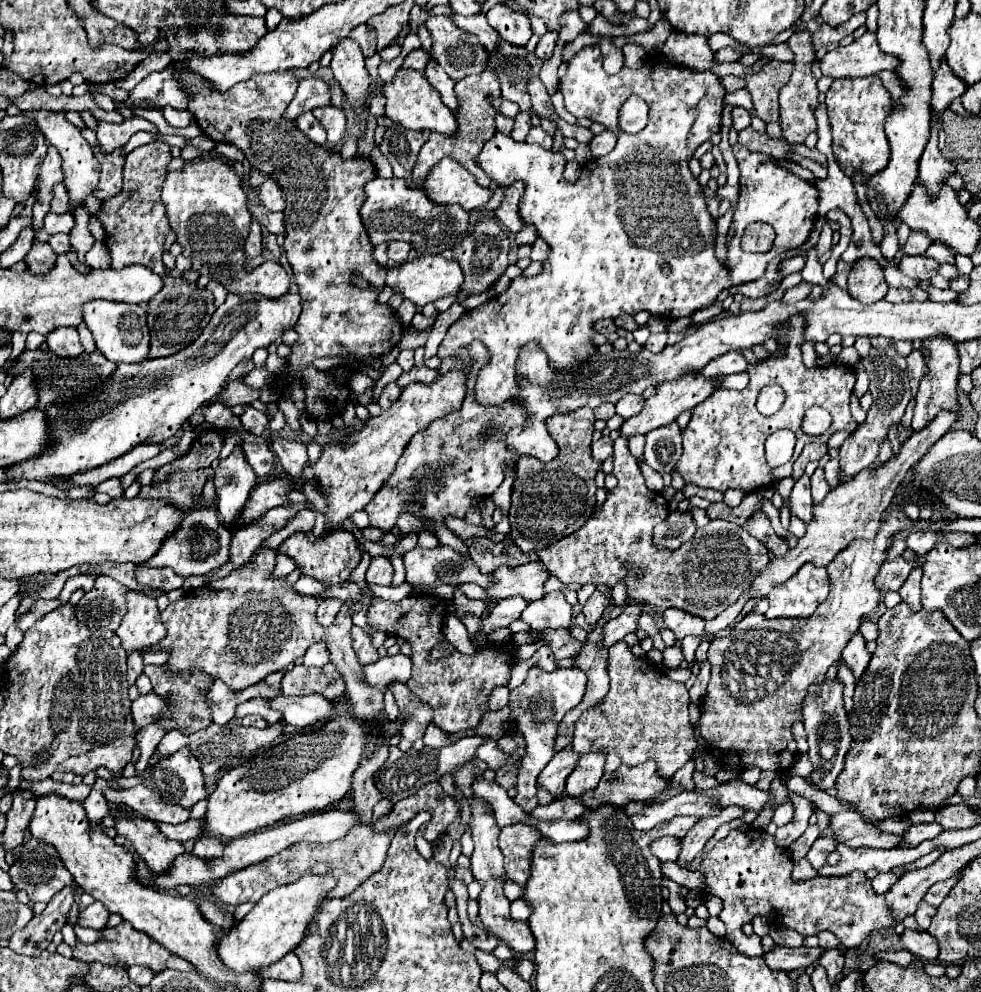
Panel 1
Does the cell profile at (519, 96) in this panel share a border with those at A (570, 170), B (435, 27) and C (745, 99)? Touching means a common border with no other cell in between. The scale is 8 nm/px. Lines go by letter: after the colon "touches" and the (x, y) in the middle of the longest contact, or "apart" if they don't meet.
A: apart
B: touches (486, 59)
C: apart

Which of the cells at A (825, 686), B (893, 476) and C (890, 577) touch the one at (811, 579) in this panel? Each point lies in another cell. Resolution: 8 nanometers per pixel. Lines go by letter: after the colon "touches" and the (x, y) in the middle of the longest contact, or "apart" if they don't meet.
A: apart
B: touches (794, 575)
C: apart

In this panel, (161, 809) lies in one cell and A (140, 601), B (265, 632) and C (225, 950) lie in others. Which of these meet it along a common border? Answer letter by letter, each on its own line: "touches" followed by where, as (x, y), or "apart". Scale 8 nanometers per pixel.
A: apart
B: apart
C: apart

